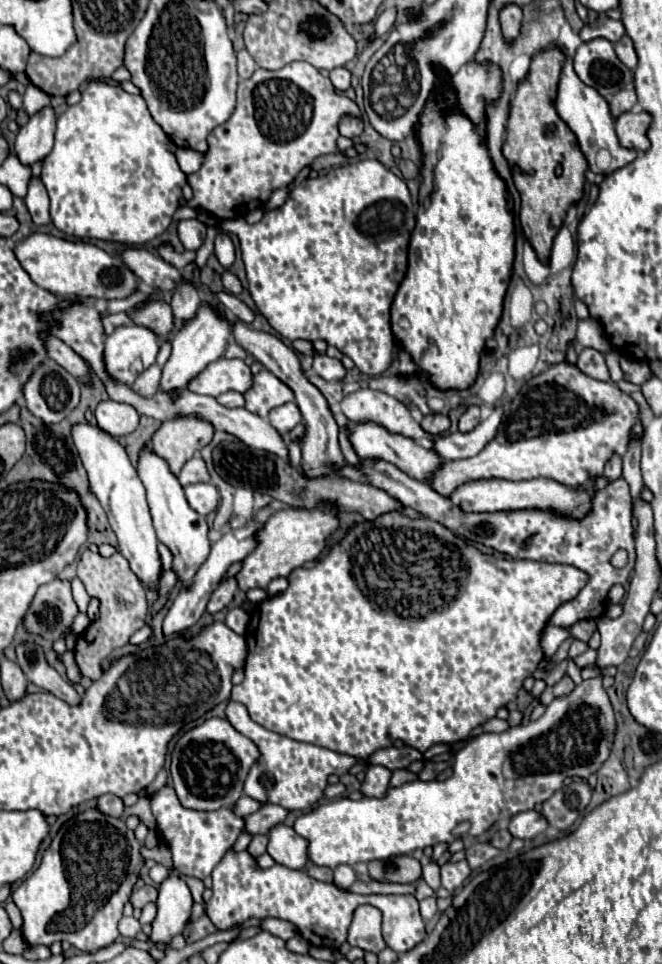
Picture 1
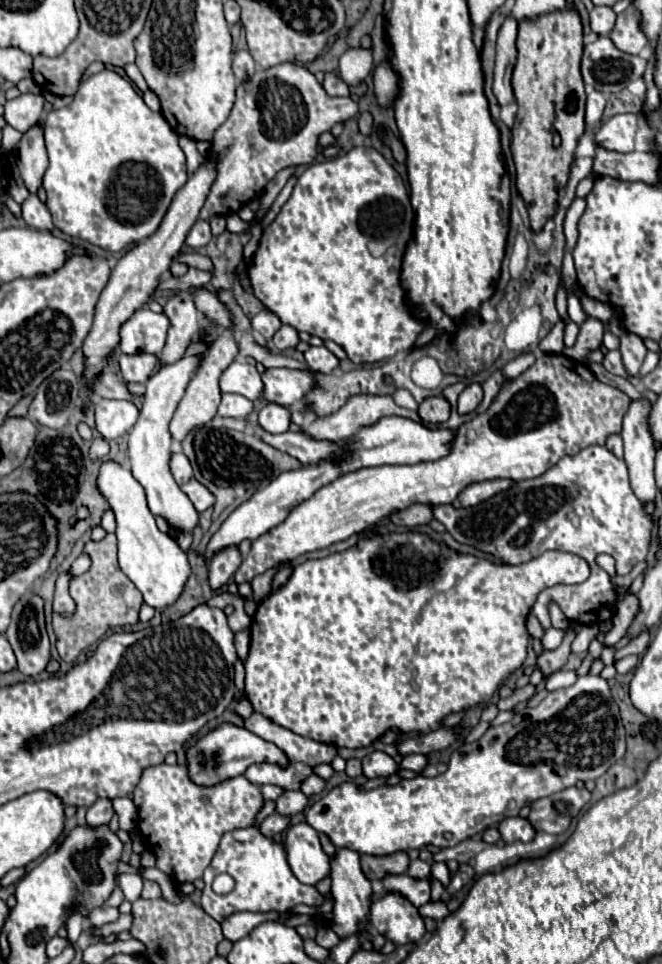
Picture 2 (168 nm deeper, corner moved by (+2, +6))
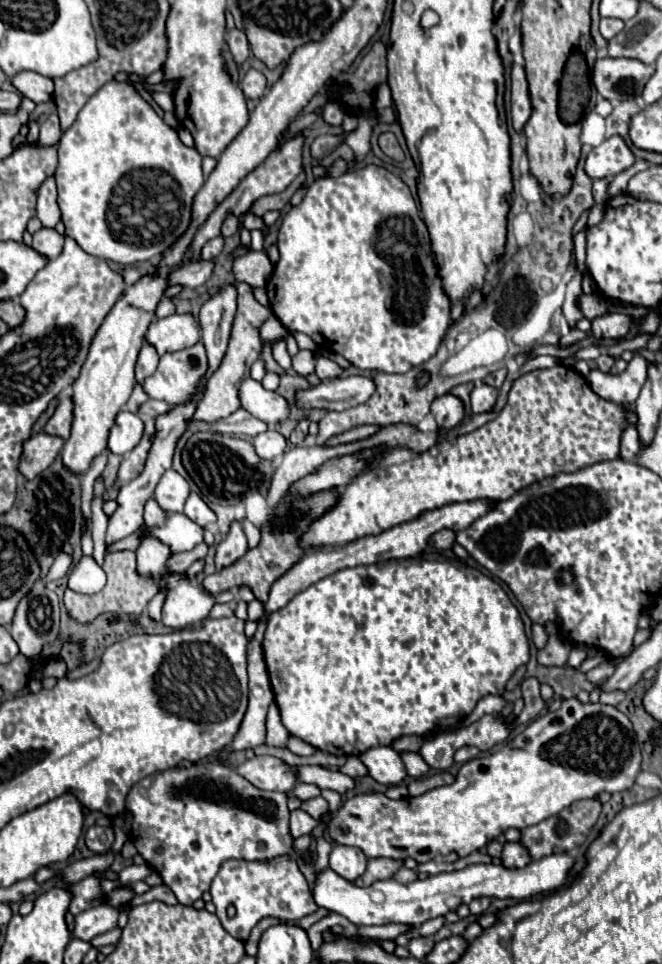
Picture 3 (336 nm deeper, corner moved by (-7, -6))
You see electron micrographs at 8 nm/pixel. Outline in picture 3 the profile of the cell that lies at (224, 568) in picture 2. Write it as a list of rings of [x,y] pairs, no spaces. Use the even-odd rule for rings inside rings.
[[[234,521],[230,525],[228,535],[216,545],[216,557],[214,557],[216,569],[222,569],[222,567],[232,565],[246,551],[248,551],[248,543],[246,543],[246,535],[244,535],[242,523],[240,521]]]

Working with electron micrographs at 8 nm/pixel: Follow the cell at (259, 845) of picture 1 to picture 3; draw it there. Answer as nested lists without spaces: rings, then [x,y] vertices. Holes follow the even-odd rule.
[[[294,809],[294,811],[292,811],[292,817],[290,817],[292,837],[306,835],[306,833],[310,833],[314,827],[316,827],[316,819],[312,819],[306,811],[302,811],[302,809]]]

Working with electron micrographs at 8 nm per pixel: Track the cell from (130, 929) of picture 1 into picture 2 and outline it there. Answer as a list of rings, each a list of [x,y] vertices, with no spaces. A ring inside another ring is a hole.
[[[107,905],[93,909],[91,915],[89,915],[89,923],[97,925],[97,927],[105,925],[105,923],[113,923],[117,919],[119,919],[119,909],[117,907],[107,907]]]

